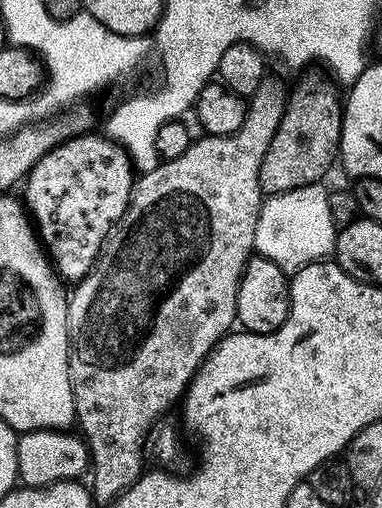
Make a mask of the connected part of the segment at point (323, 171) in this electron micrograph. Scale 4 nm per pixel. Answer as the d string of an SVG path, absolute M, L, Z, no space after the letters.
M311 80L297 87L284 105L282 122L266 149L258 172L258 184L266 197L316 185L338 161L343 131L341 100L329 86Z

